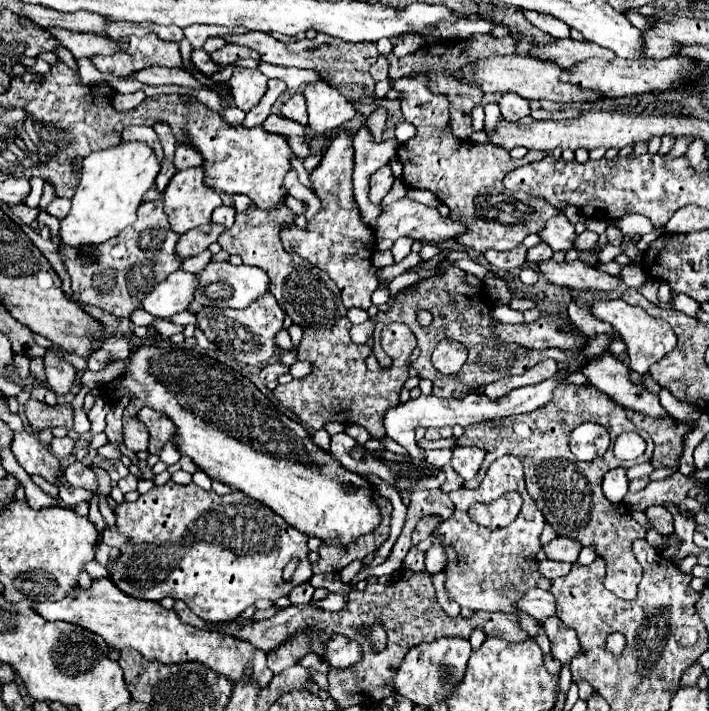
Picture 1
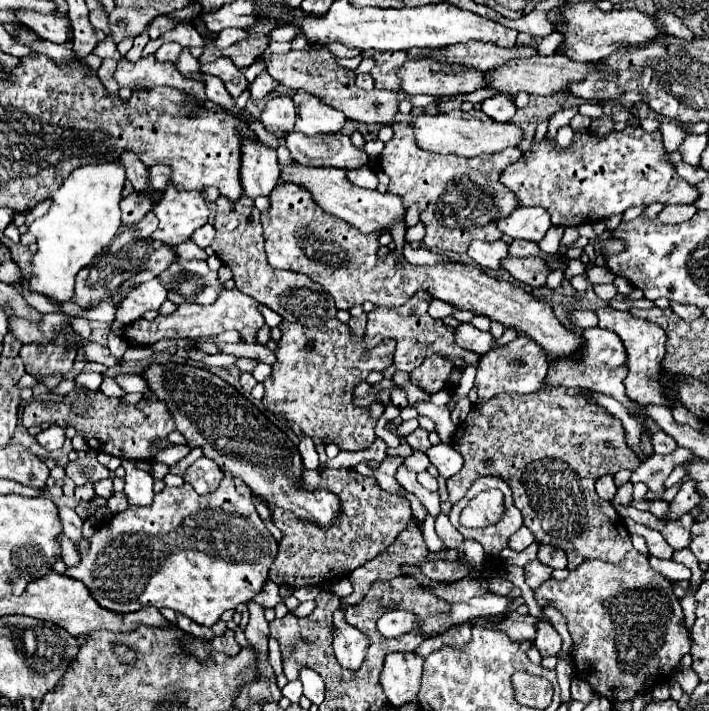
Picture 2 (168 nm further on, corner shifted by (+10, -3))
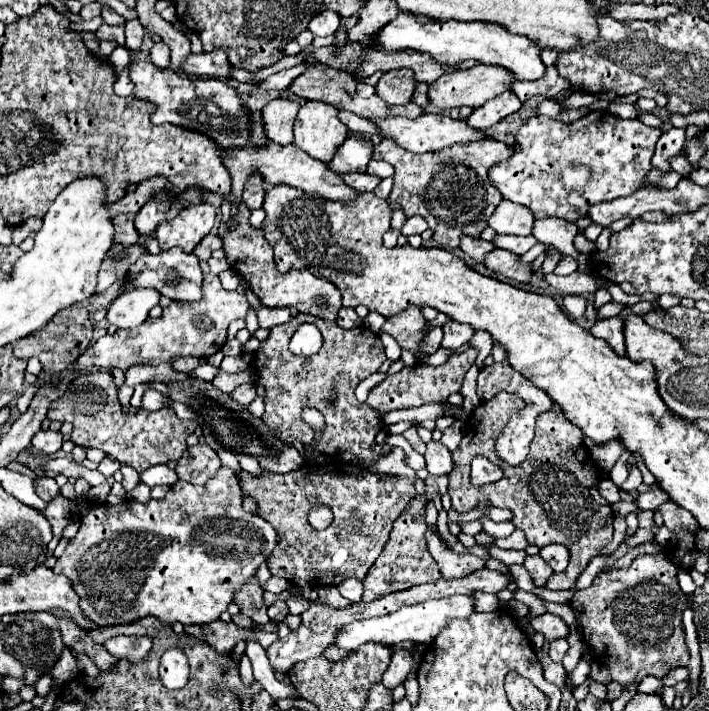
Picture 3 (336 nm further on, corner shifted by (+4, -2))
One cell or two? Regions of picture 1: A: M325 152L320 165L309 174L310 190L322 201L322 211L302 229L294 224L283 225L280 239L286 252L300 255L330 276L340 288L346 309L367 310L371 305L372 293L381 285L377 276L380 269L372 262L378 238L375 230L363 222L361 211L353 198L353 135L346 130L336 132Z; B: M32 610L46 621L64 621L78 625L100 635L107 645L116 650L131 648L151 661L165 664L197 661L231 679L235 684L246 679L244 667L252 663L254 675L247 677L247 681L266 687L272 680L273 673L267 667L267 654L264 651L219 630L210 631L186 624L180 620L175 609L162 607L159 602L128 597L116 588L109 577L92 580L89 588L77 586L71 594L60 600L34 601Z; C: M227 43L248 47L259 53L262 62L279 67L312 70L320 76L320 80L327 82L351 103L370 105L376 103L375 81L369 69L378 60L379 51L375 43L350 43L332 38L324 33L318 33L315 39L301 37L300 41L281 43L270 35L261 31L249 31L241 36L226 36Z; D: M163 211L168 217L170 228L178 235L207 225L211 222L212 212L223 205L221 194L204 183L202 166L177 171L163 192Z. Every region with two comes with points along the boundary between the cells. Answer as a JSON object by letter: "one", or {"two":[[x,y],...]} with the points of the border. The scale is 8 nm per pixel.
{"A":"one","B":"one","C":"one","D":"one"}

